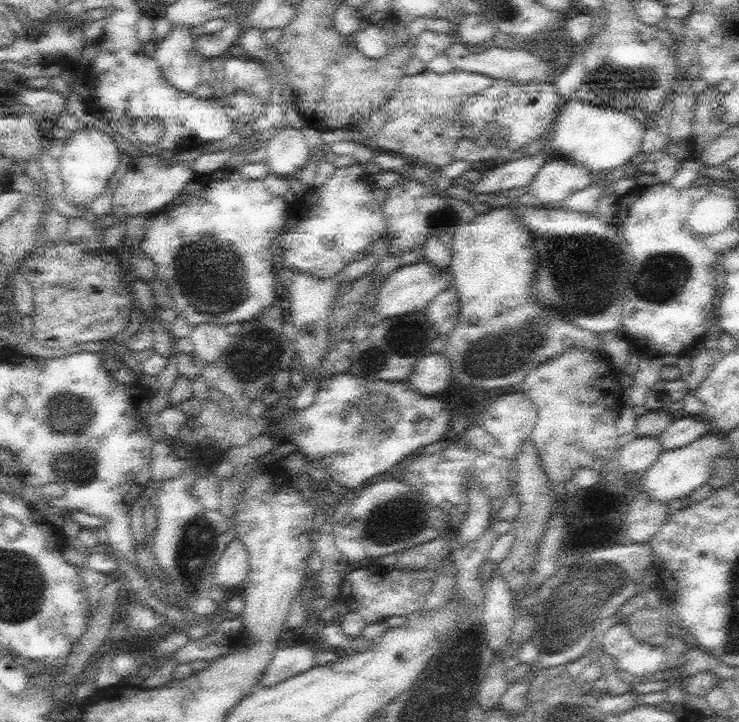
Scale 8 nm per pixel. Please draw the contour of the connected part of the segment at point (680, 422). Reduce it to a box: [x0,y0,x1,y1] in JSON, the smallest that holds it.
[659,416,713,452]

